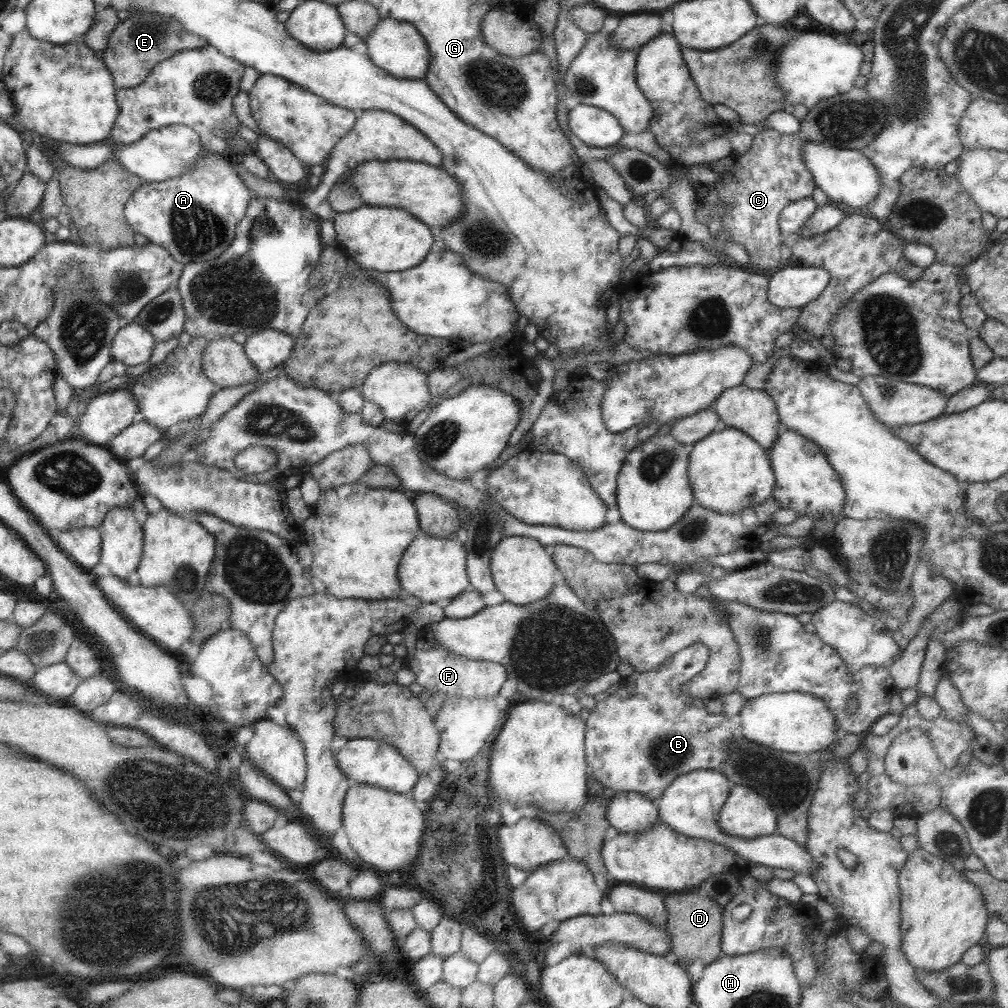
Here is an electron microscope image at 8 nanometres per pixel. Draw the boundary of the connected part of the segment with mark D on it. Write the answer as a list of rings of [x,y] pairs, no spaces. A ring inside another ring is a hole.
[[[691,890],[665,894],[664,902],[667,910],[667,925],[664,929],[671,942],[669,957],[678,966],[682,967],[695,960],[701,960],[704,966],[708,966],[722,956],[723,908],[713,898]]]

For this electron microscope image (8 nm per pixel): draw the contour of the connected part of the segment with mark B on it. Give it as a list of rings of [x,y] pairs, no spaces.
[[[703,644],[690,645],[688,648],[679,650],[676,654],[673,654],[670,658],[666,659],[658,669],[647,671],[646,673],[640,673],[635,671],[634,674],[628,677],[623,677],[619,690],[616,690],[614,694],[609,695],[606,700],[597,702],[596,707],[591,710],[591,714],[585,721],[585,738],[584,749],[586,755],[586,762],[588,770],[591,775],[604,787],[610,788],[615,793],[618,792],[638,792],[644,794],[646,798],[655,800],[662,796],[666,787],[682,774],[692,772],[693,770],[708,770],[714,768],[720,768],[724,762],[726,753],[730,750],[730,740],[734,738],[733,726],[730,724],[730,719],[724,714],[710,714],[707,712],[702,699],[691,698],[690,694],[684,692],[684,688],[688,683],[694,679],[706,666],[709,657],[709,650]]]

